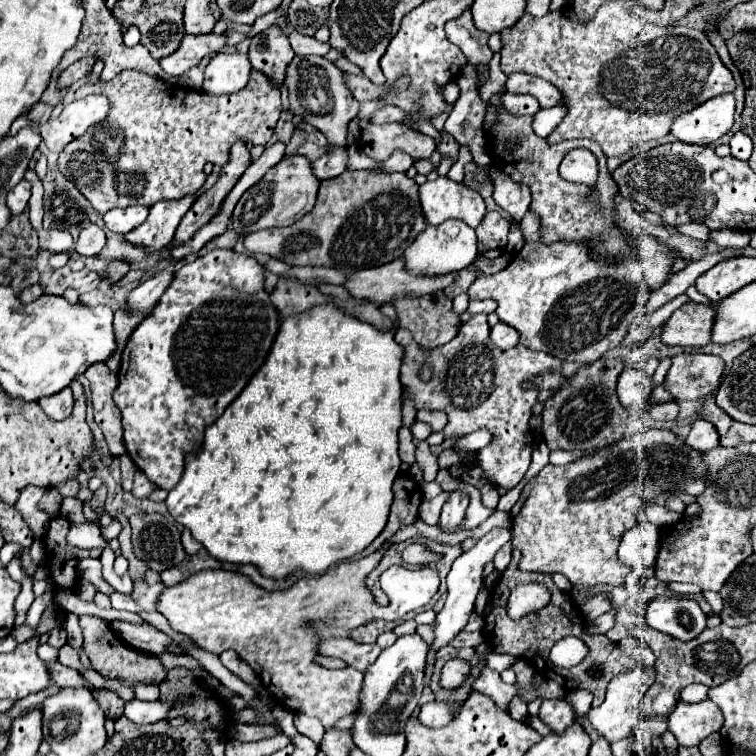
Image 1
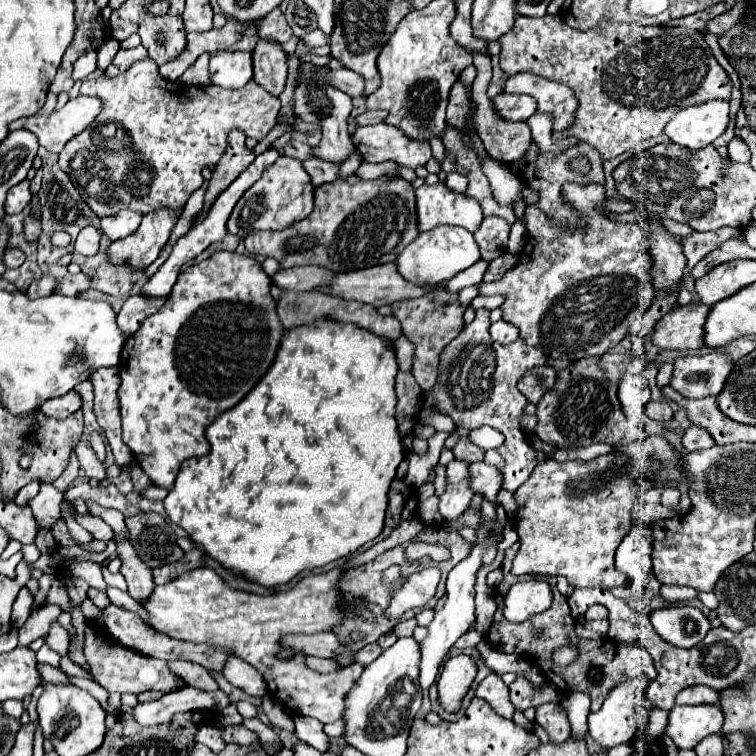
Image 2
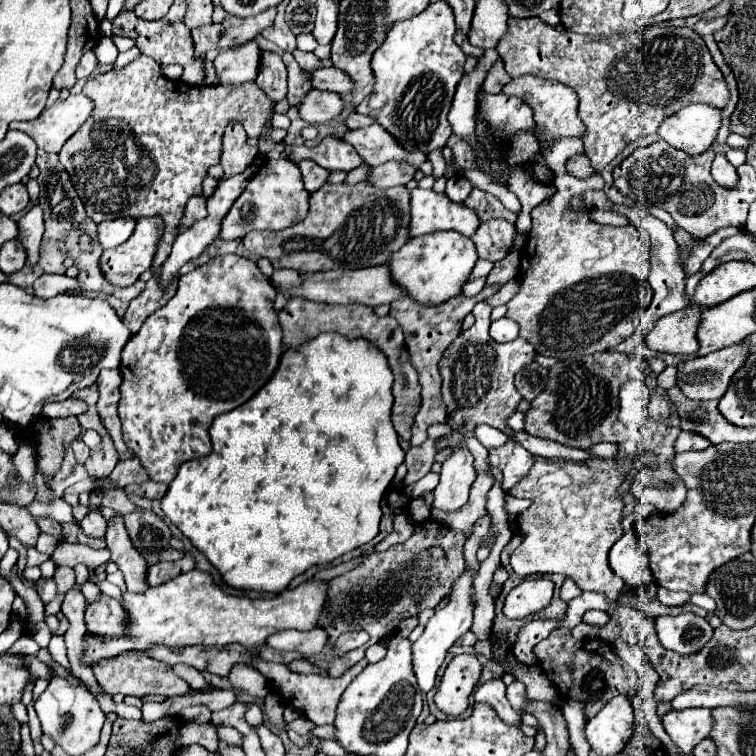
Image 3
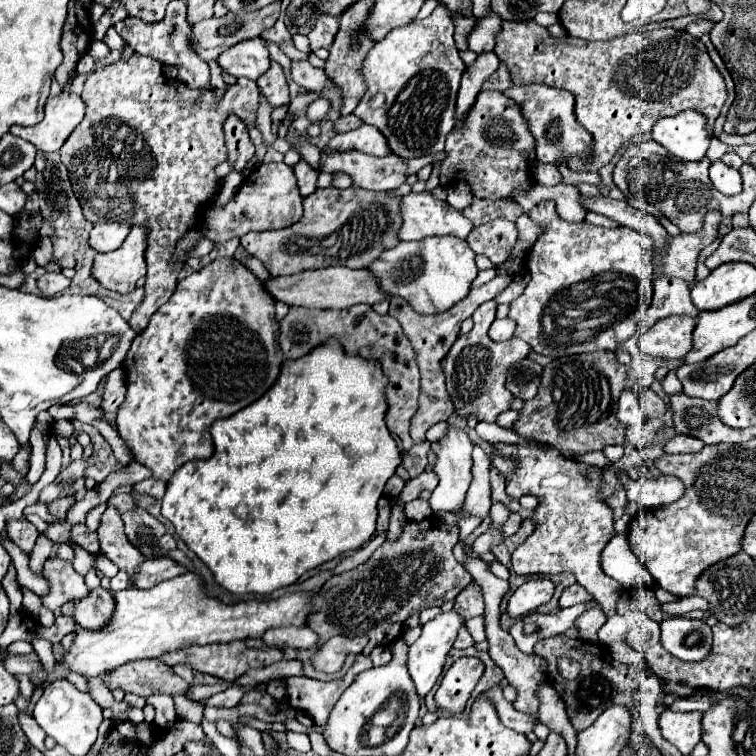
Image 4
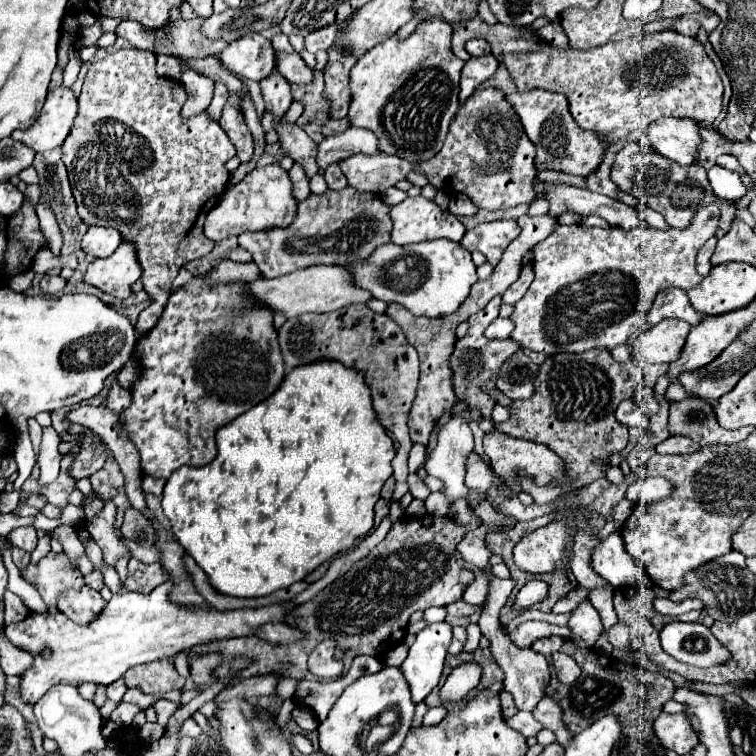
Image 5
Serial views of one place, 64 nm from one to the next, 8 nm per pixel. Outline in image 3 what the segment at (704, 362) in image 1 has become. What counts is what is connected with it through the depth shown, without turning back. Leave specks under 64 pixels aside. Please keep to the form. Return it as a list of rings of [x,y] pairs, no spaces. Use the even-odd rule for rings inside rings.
[[[744,340],[736,346],[722,348],[702,358],[688,358],[686,362],[678,364],[678,368],[684,368],[678,374],[678,388],[688,398],[718,400],[720,396],[724,396],[736,370],[744,366],[748,354],[750,346]]]

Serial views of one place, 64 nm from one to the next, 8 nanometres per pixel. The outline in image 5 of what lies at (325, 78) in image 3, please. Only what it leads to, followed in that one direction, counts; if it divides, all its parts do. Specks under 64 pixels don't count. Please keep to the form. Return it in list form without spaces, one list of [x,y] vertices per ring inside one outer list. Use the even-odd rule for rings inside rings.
[[[276,52],[276,70],[290,84],[312,84],[312,70],[304,64],[298,52]]]

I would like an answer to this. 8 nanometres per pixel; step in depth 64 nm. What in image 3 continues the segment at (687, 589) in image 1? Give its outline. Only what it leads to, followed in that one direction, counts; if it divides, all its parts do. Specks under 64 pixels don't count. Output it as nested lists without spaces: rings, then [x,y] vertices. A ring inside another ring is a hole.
[[[658,588],[658,600],[666,606],[682,606],[684,602],[688,602],[690,594],[688,592],[672,592],[666,588]]]

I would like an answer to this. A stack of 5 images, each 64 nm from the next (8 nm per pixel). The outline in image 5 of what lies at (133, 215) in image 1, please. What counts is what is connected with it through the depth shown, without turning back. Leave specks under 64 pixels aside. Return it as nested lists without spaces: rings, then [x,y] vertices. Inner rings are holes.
[[[90,226],[82,238],[82,250],[86,254],[92,254],[94,258],[110,256],[120,244],[122,244],[120,232],[116,232],[114,228],[102,228],[102,226]]]

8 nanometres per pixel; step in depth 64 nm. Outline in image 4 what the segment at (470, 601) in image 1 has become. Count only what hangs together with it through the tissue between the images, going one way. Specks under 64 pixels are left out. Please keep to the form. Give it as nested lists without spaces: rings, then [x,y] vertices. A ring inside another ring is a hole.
[[[450,610],[450,612],[442,612],[440,616],[436,616],[434,620],[430,620],[428,624],[422,626],[422,634],[420,638],[410,646],[408,650],[408,672],[410,672],[410,678],[414,680],[414,686],[416,686],[416,694],[420,698],[424,698],[432,686],[436,684],[438,676],[442,674],[442,668],[444,668],[444,660],[446,660],[446,654],[450,652],[454,640],[456,640],[456,634],[458,634],[458,628],[462,626],[462,618],[456,610]]]

